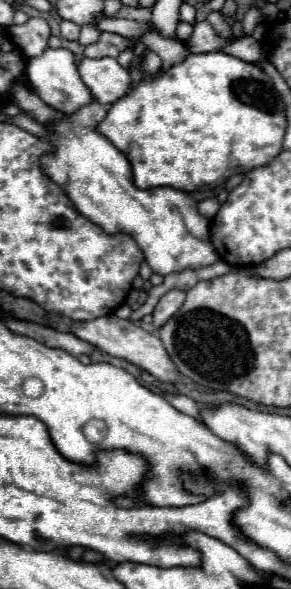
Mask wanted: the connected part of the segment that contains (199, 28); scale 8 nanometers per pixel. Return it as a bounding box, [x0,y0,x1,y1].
[183,20,233,52]

